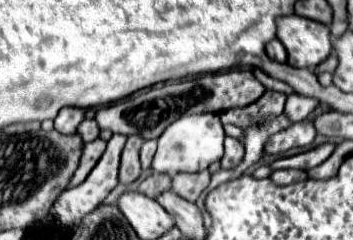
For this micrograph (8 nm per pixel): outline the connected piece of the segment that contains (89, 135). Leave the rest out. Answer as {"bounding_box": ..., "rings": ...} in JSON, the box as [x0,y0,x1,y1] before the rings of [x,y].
{"bounding_box":[78,119,100,143],"rings":[[[84,119],[84,123],[78,127],[78,133],[80,133],[82,139],[88,143],[88,141],[94,141],[94,139],[100,135],[100,127],[98,127],[96,121]]]}

